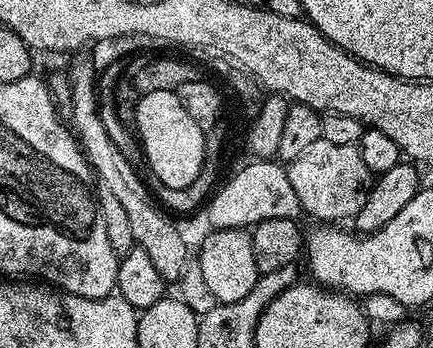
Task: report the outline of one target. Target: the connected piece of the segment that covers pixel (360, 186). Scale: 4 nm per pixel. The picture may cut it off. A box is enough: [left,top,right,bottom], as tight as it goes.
[286,140,372,224]

